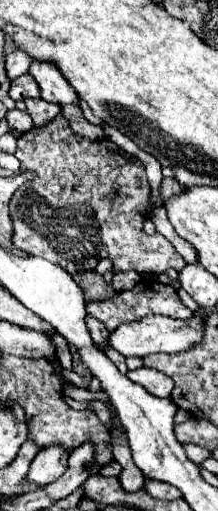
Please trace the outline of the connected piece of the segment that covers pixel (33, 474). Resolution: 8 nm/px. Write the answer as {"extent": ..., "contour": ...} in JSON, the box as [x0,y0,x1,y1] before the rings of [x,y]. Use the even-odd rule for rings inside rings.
{"extent":[28,444,68,484],"contour":[[[50,444],[50,446],[42,448],[36,454],[36,458],[32,460],[28,478],[38,484],[54,482],[56,478],[60,478],[60,474],[64,474],[66,462],[68,462],[68,450],[64,446]]]}

